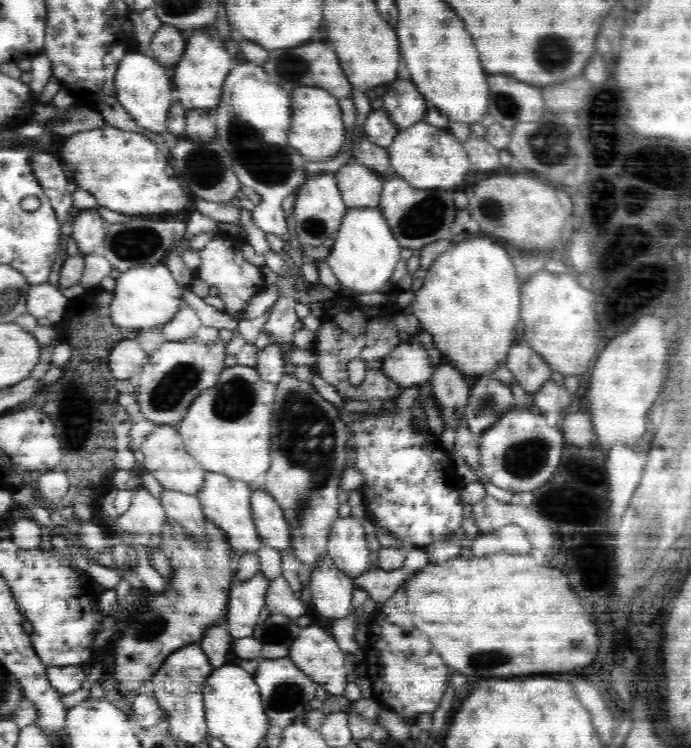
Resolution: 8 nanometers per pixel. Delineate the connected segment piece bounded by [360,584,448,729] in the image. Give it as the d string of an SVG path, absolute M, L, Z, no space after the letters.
M401 584L394 590L394 594L372 613L363 651L364 658L360 663L366 666L364 678L372 685L373 698L381 706L396 711L396 714L404 717L410 726L416 729L416 714L430 714L438 708L448 684L448 668L440 660L434 666L424 664L424 656L432 654L432 644L424 634L414 628Z

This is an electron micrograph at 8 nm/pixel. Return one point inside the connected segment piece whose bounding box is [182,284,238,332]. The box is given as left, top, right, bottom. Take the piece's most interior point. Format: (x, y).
(209, 316)

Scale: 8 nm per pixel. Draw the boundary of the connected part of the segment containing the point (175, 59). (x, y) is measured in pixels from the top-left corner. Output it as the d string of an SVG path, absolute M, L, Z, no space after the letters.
M163 25L152 37L149 55L166 68L174 68L184 56L186 44L187 42L180 34L180 30Z

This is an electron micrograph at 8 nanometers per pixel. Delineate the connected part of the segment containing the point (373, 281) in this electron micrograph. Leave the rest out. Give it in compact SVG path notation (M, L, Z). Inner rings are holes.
M379 206L348 209L325 258L325 263L338 277L340 288L337 294L351 298L356 293L380 291L391 282L394 268L402 260L402 249Z

